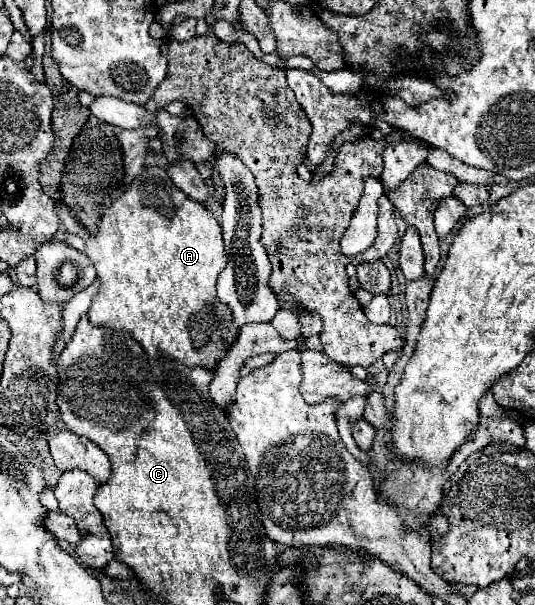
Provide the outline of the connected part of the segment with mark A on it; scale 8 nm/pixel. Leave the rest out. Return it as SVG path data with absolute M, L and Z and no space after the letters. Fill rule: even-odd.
M147 167L105 211L99 223L99 233L83 233L81 237L87 245L85 253L101 279L101 289L87 311L91 325L103 325L131 335L153 361L167 357L181 361L187 367L203 367L209 371L217 369L219 361L235 343L239 327L233 325L229 307L215 295L215 283L227 265L227 255L221 227L205 205L191 201L183 191L179 191L171 183L167 171Z

